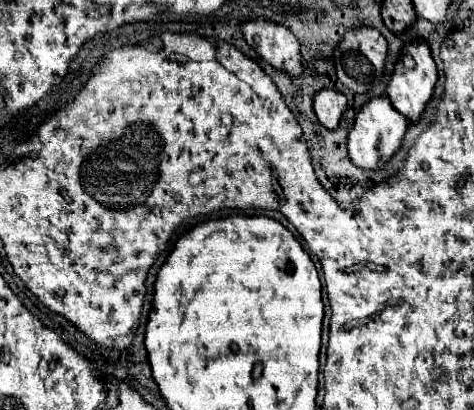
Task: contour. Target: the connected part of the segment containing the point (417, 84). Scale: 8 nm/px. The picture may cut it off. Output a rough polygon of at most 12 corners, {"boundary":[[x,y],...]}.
{"boundary":[[425,41],[407,45],[387,95],[409,123],[433,97],[437,65]]}

